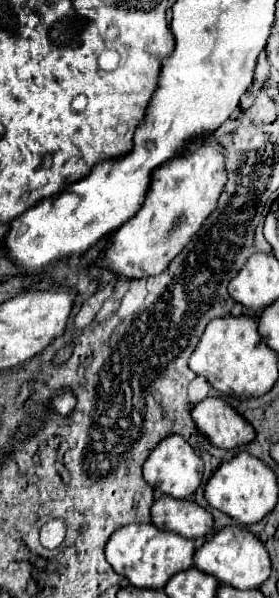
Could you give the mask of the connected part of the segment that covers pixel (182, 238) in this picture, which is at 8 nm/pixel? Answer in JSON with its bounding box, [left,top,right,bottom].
[101,134,227,280]

